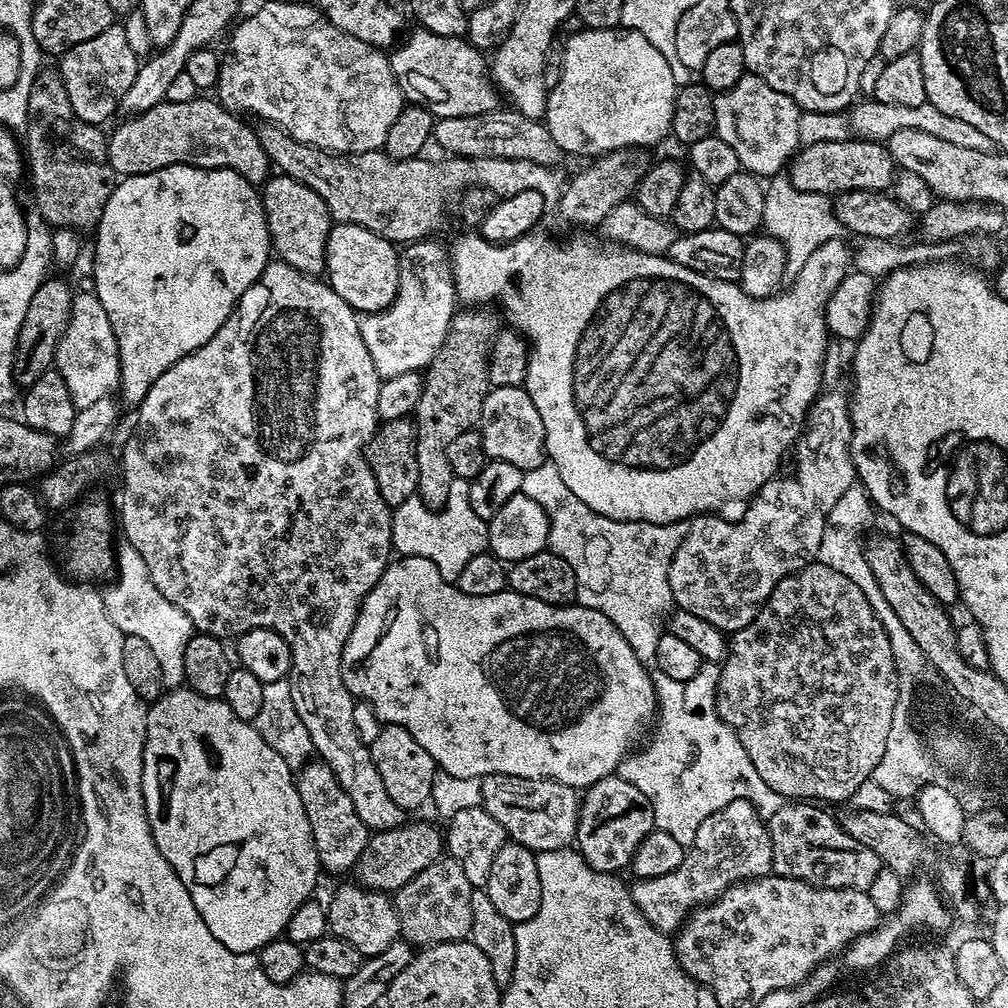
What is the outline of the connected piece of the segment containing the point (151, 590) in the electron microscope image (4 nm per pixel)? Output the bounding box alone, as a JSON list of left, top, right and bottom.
[112,542,194,690]

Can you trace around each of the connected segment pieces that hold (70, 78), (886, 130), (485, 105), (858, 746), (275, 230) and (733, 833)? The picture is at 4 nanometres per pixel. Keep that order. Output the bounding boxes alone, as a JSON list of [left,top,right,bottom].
[[58,22,138,126],[850,98,993,151],[390,30,502,120],[716,562,902,802],[262,174,334,277],[631,800,772,934]]

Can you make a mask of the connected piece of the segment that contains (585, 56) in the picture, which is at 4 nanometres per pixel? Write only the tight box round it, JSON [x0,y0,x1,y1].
[544,26,678,158]

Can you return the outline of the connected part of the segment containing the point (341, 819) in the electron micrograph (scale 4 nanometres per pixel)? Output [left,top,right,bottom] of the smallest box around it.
[295,758,370,873]

